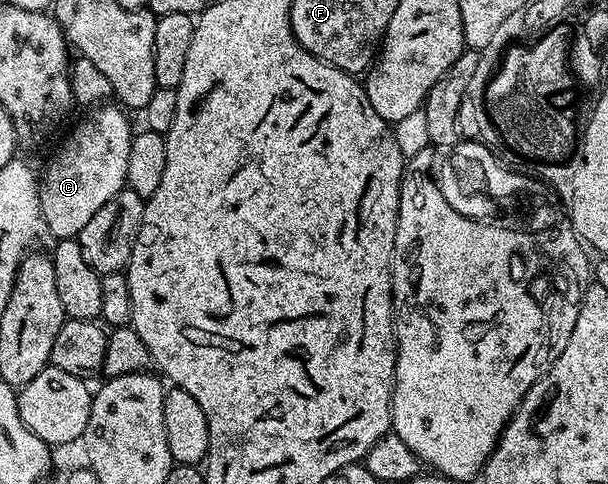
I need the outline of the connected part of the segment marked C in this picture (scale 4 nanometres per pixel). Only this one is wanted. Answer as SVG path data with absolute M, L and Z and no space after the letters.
M110 104L95 108L91 117L84 118L40 173L40 211L46 224L45 232L51 233L54 239L77 238L84 223L126 185L132 128L125 117L127 114L117 104Z

